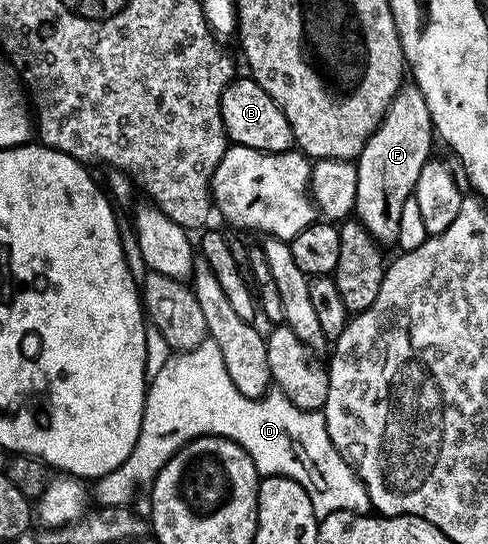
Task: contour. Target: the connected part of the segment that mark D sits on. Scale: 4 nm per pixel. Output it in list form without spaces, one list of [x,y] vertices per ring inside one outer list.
[[[145,327],[144,333],[146,334],[144,374],[148,381],[144,394],[142,426],[138,430],[134,450],[130,450],[126,462],[122,462],[122,466],[118,466],[110,474],[99,477],[95,481],[94,500],[97,505],[110,508],[127,505],[132,502],[128,500],[135,498],[136,488],[147,489],[162,470],[162,466],[166,466],[169,458],[183,444],[199,436],[221,436],[238,442],[238,446],[242,446],[242,450],[250,454],[261,477],[285,476],[298,482],[302,490],[306,490],[317,517],[323,518],[332,512],[367,513],[369,511],[368,491],[365,490],[363,482],[360,481],[360,477],[352,466],[342,458],[334,442],[330,442],[323,411],[302,410],[294,406],[294,402],[290,402],[290,398],[286,398],[278,390],[269,391],[268,395],[260,397],[259,400],[246,398],[246,394],[242,394],[242,390],[234,386],[230,373],[226,370],[226,362],[222,360],[222,350],[214,339],[203,340],[197,348],[192,348],[189,352],[170,355],[166,338],[162,338],[162,334],[158,334],[156,328]]]

